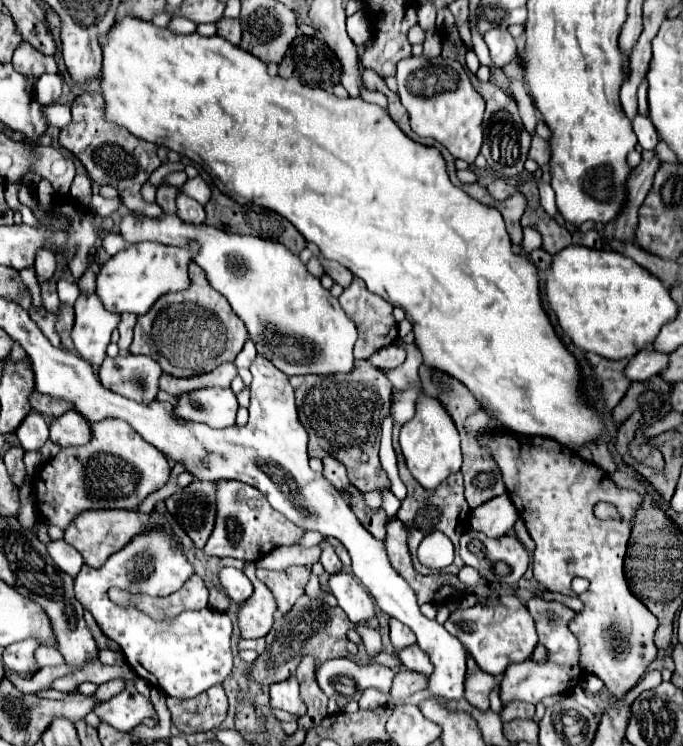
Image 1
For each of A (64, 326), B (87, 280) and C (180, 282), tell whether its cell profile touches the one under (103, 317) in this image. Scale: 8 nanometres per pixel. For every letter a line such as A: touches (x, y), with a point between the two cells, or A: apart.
A: touches (72, 329)
B: touches (87, 292)
C: touches (104, 305)

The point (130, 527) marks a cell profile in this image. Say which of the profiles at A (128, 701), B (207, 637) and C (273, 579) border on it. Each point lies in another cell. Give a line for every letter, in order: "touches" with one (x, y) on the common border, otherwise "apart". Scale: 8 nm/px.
A: apart
B: touches (126, 545)
C: apart

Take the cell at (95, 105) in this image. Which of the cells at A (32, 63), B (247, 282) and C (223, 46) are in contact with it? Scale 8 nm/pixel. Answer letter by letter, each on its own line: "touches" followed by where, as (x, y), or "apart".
A: apart
B: touches (153, 216)
C: touches (123, 126)

